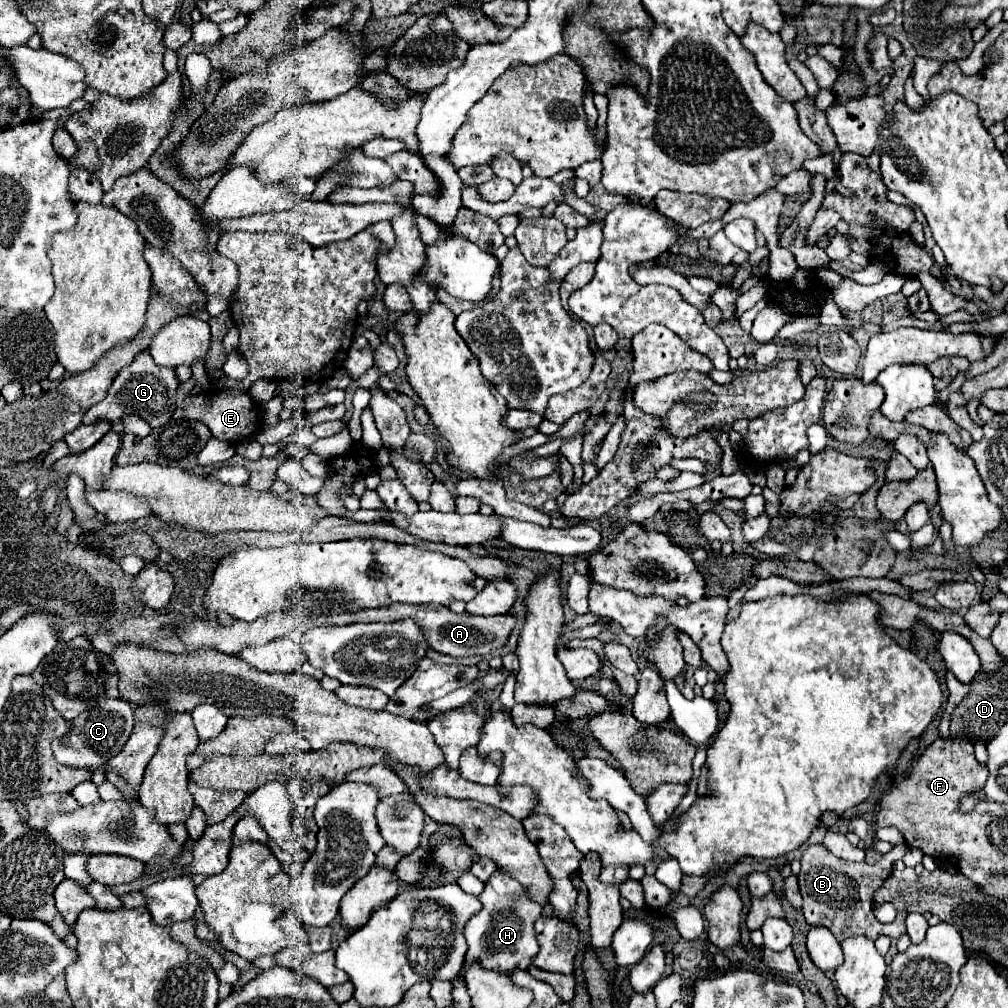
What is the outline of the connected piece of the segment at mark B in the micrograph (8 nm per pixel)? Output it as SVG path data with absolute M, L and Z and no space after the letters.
M812 844L802 854L802 870L798 874L798 888L804 898L804 918L810 926L824 926L828 928L838 942L844 942L848 936L866 936L876 940L878 936L886 934L886 926L874 918L872 898L874 892L882 886L882 882L890 876L892 866L896 860L908 852L906 844L894 846L888 854L884 854L884 862L876 862L874 866L866 862L846 862L836 858L828 848L822 844Z

